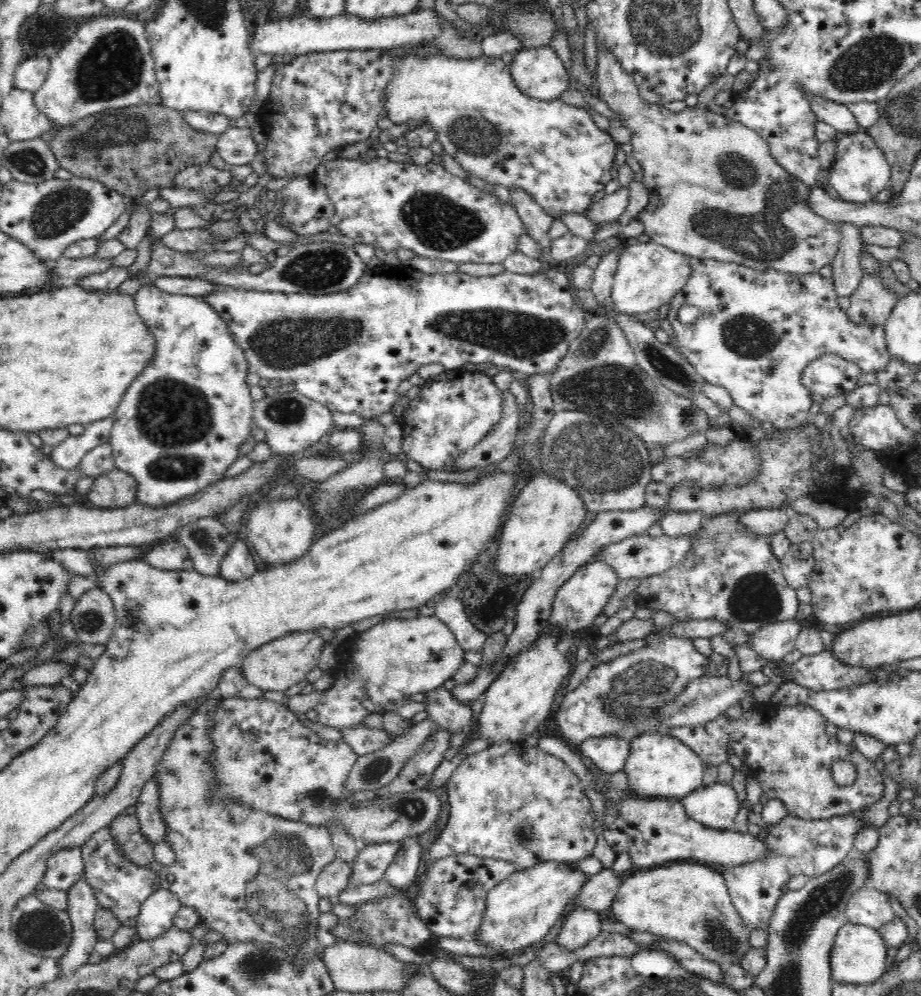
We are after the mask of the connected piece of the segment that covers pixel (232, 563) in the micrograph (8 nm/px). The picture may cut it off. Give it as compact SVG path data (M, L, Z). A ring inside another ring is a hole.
M236 539L220 563L219 575L228 581L249 579L258 568L252 554L241 539Z

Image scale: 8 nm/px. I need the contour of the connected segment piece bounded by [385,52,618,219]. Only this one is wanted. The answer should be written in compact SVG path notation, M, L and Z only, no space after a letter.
M443 53L437 55L416 55L408 54L407 56L396 56L397 66L393 72L393 76L390 82L386 85L385 95L387 101L385 102L386 114L388 114L388 120L393 122L394 125L409 124L416 122L418 126L428 125L436 132L436 139L444 147L444 153L448 153L454 157L458 164L466 171L470 173L472 177L479 178L486 181L490 185L504 186L507 189L520 189L532 199L537 202L545 211L554 219L558 219L560 214L566 214L566 212L582 212L584 213L587 208L592 204L592 197L603 190L612 179L612 166L613 161L616 158L617 144L608 131L600 130L596 126L591 114L587 112L587 109L576 108L576 106L567 104L561 99L554 100L540 100L532 96L528 96L526 93L520 91L514 83L514 77L510 73L510 65L505 64L501 57L494 58L486 56L484 53L478 58L460 59L446 56Z

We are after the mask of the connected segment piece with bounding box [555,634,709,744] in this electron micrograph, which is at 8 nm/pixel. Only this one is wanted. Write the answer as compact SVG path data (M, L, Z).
M650 634L645 640L646 646L635 652L618 656L608 663L595 664L587 679L563 698L555 712L555 717L557 729L560 730L560 736L564 738L564 742L566 740L570 744L580 744L603 735L615 735L631 742L641 735L656 733L659 731L656 710L676 698L686 688L686 684L690 683L690 680L704 675L704 666L709 659L700 654L694 646L690 646L690 639L674 640L670 634Z

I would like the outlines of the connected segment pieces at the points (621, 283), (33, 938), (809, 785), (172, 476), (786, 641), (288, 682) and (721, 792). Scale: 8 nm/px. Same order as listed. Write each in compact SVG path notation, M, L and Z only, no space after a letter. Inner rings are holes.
M652 240L646 243L631 241L622 250L614 273L611 298L614 306L626 314L644 314L668 304L688 282L692 259L662 247Z
M34 893L21 898L13 908L11 928L18 944L26 949L26 952L34 952L38 956L60 959L72 942L72 923L68 910L56 910L53 906L44 904Z
M802 703L796 705L780 706L778 710L772 708L773 716L768 709L760 710L755 705L749 713L743 713L732 722L729 722L726 714L711 720L710 724L704 726L682 726L669 730L674 739L686 744L702 759L705 764L718 766L728 761L728 748L742 762L747 764L748 770L754 770L754 776L763 788L764 796L768 799L777 798L781 800L788 809L788 814L801 818L802 820L820 820L842 816L846 813L857 812L876 804L882 798L884 792L884 778L882 772L874 767L874 762L869 761L856 749L853 743L840 743L837 738L831 738L826 734L825 718L810 705ZM834 760L848 760L856 767L856 780L851 785L840 786L832 774L832 762Z
M142 285L133 299L137 313L142 317L150 334L154 337L155 353L153 359L144 368L144 372L128 386L118 410L116 410L116 420L114 420L107 442L110 443L114 455L115 468L128 472L137 482L135 502L146 506L166 506L178 502L181 498L192 496L216 481L226 478L224 472L228 470L232 462L237 460L239 446L248 440L250 431L254 427L253 400L250 395L250 387L246 384L246 374L250 368L245 352L236 344L228 324L205 300L198 298L198 296L170 294L170 292L160 291L159 288L150 285Z
M784 620L768 624L751 636L748 645L766 659L777 663L795 650L795 644L800 632L805 628L804 621Z
M316 631L296 632L283 638L271 641L254 650L242 662L242 675L249 684L260 690L285 692L294 684L306 679L306 675L318 667L324 641Z
M704 784L680 801L692 820L712 829L734 829L740 800L731 784Z

